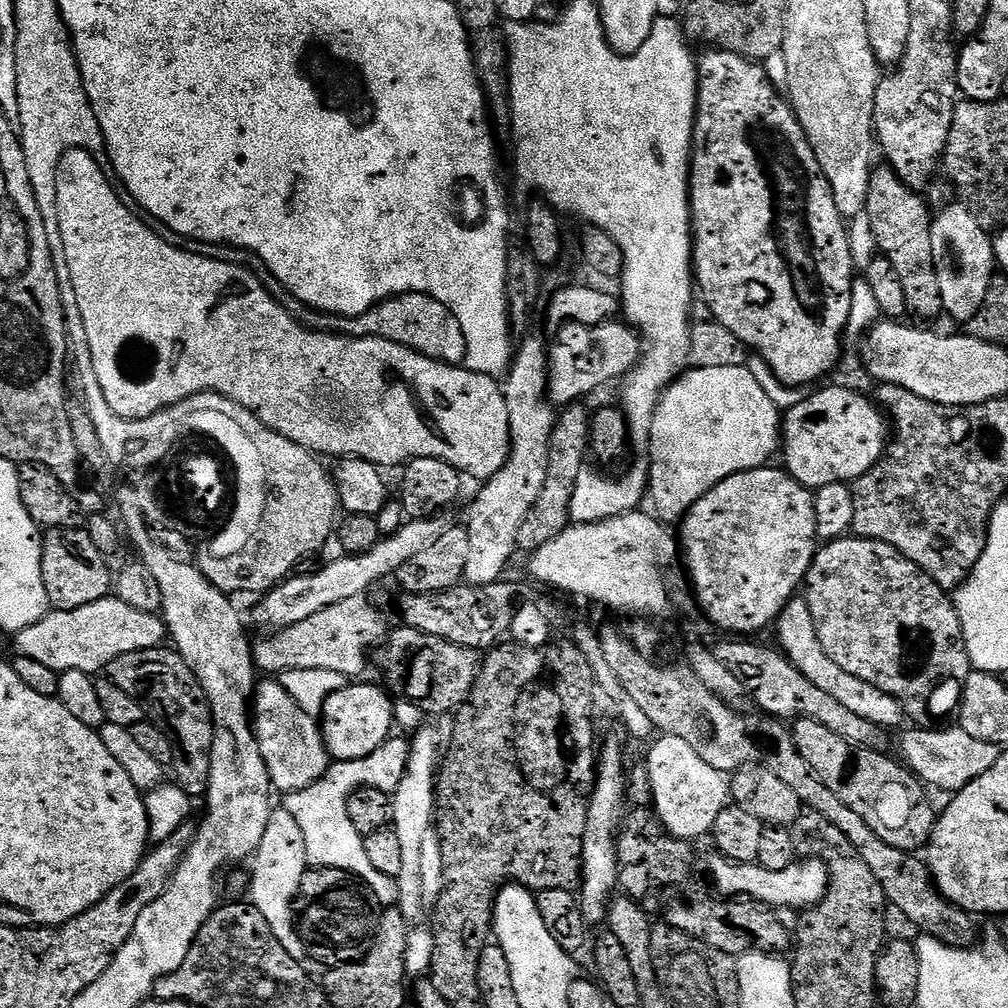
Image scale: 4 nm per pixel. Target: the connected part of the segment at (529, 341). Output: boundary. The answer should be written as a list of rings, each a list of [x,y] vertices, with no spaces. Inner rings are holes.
[[[529,333],[517,345],[512,367],[502,386],[511,434],[511,450],[507,462],[498,474],[481,485],[482,490],[468,512],[466,527],[469,535],[469,559],[466,561],[464,580],[469,587],[495,584],[503,577],[501,574],[506,564],[518,550],[518,530],[532,505],[540,497],[545,483],[551,435],[558,414],[547,400],[548,348],[536,334]]]

